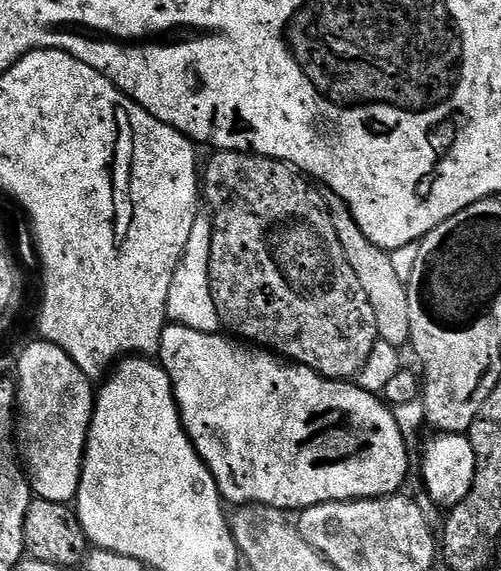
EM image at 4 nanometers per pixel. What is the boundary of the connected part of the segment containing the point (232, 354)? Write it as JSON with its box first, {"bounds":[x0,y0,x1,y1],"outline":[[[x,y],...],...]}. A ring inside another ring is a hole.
{"bounds":[158,322,408,513],"outline":[[[169,322],[165,326],[160,337],[158,362],[172,382],[172,392],[180,410],[180,420],[184,422],[184,432],[187,433],[188,440],[192,442],[196,452],[200,454],[200,460],[210,469],[221,496],[229,504],[230,502],[232,505],[257,503],[285,513],[299,513],[305,511],[307,507],[323,503],[337,503],[351,499],[380,499],[383,495],[395,495],[403,488],[400,486],[408,475],[408,447],[404,444],[404,435],[400,432],[395,417],[392,416],[395,414],[375,394],[364,391],[355,382],[326,379],[317,371],[302,367],[298,363],[285,361],[273,352],[265,351],[263,347],[249,345],[239,338],[229,337],[224,333],[207,335],[198,329],[190,329],[174,322]]]}

